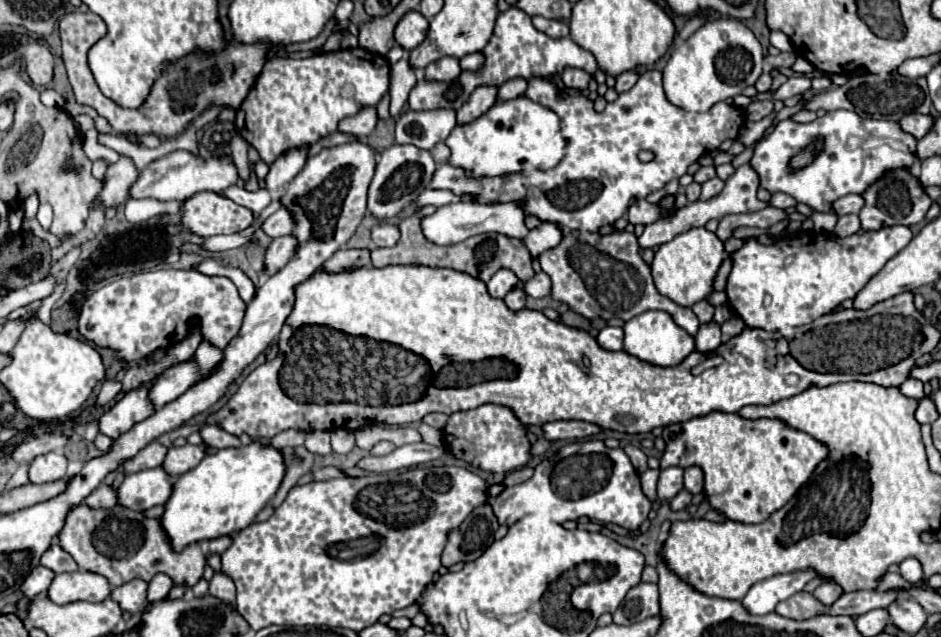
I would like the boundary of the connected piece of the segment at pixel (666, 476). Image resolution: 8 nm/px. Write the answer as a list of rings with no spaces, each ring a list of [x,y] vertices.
[[[679,467],[661,469],[659,483],[657,483],[657,497],[661,501],[673,499],[681,489],[683,489],[683,469]]]

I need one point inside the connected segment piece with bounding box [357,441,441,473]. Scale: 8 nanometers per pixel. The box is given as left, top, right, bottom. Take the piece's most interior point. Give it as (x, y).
(407, 456)

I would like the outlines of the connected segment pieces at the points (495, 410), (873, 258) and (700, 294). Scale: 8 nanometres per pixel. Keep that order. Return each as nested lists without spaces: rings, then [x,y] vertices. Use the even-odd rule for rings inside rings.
[[[481,405],[471,411],[453,413],[449,417],[447,427],[443,429],[443,435],[445,435],[447,449],[455,457],[483,471],[509,473],[527,465],[529,461],[529,441],[525,429],[519,423],[519,419],[511,413],[511,409],[501,405]]]
[[[903,225],[887,227],[879,233],[855,233],[845,239],[831,235],[833,233],[809,231],[805,235],[781,237],[773,245],[761,245],[755,239],[747,239],[745,245],[731,255],[733,269],[727,279],[727,297],[729,305],[745,321],[745,325],[761,327],[765,331],[779,331],[787,325],[807,325],[813,319],[831,313],[845,299],[853,299],[867,285],[867,281],[911,241],[911,231]]]
[[[705,227],[689,229],[681,235],[677,235],[673,241],[663,243],[659,247],[659,251],[655,253],[655,259],[651,263],[655,287],[659,289],[661,295],[669,297],[677,305],[693,307],[695,303],[707,299],[715,291],[713,281],[715,281],[715,275],[717,275],[725,255],[727,255],[725,247],[715,237],[715,233],[707,231]]]

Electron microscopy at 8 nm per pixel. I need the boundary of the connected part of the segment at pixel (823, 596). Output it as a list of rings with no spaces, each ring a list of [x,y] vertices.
[[[837,583],[819,585],[819,587],[813,591],[813,595],[815,595],[819,601],[823,601],[825,605],[829,605],[831,601],[835,601],[835,597],[839,597],[841,593],[843,593],[843,589],[841,589]]]

